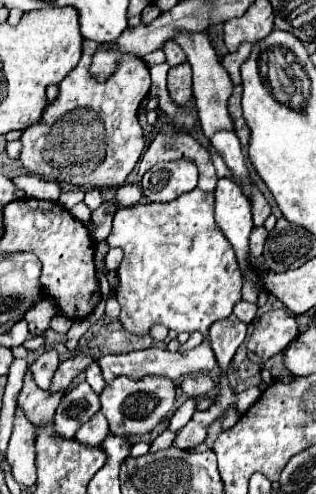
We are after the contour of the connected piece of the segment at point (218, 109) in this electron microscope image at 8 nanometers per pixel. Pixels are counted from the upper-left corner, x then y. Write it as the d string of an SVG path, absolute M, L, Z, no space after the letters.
M181 34L181 38L175 38L175 42L185 50L187 62L193 68L193 96L199 110L199 122L203 136L209 138L213 130L233 130L231 118L227 114L227 100L233 90L233 82L225 68L221 66L221 60L215 54L215 48L211 46L211 40L207 34Z

